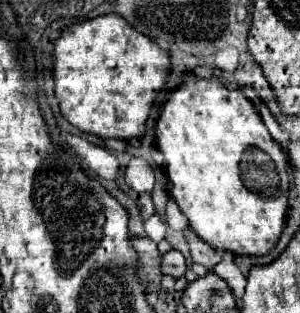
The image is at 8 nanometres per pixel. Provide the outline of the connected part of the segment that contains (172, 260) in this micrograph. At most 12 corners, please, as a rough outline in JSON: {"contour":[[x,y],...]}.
{"contour":[[180,251],[162,255],[162,273],[174,279],[186,273]]}

